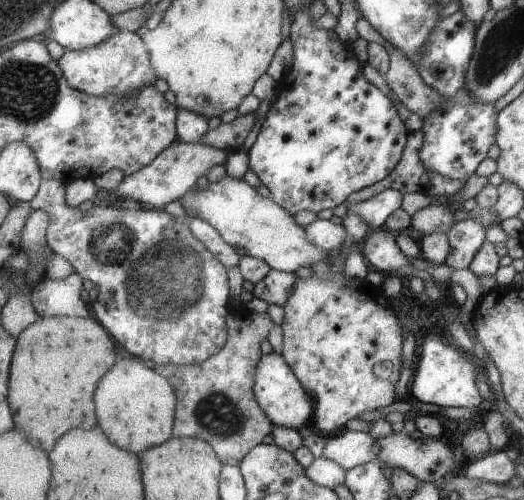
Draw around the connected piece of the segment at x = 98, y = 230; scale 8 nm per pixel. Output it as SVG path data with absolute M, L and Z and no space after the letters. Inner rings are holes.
M44 180L39 194L31 201L34 210L45 210L49 212L52 217L52 224L48 232L49 244L52 250L61 256L65 256L67 260L71 260L83 278L91 280L99 289L99 295L95 303L92 304L92 309L99 322L107 328L107 332L119 341L119 344L139 358L148 360L152 364L201 364L209 360L211 356L215 356L217 352L221 351L229 340L229 330L227 319L229 314L229 280L227 280L227 268L213 256L209 249L195 238L195 234L191 232L191 228L187 226L187 222L171 216L169 212L157 209L128 209L116 208L113 206L95 206L93 210L84 211L80 207L71 208L67 202L67 184L63 184L61 180Z

